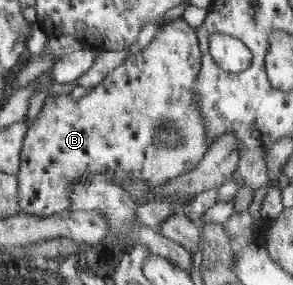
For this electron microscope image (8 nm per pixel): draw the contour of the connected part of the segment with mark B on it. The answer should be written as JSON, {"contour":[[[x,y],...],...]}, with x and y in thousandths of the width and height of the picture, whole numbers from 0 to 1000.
{"contour":[[[604,67],[590,77],[549,88],[526,119],[515,147],[491,165],[478,189],[440,196],[403,239],[392,239],[362,267],[358,281],[321,312],[307,316],[287,340],[253,351],[246,337],[191,337],[154,351],[130,414],[102,439],[89,467],[85,512],[72,540],[68,611],[68,744],[96,754],[130,754],[167,761],[239,730],[239,670],[246,656],[294,628],[294,614],[321,607],[328,614],[372,614],[382,628],[410,639],[423,625],[444,632],[495,635],[515,660],[567,649],[580,628],[635,611],[676,586],[676,572],[696,561],[703,537],[717,526],[703,498],[703,421],[686,404],[672,372],[676,337],[662,323],[662,298],[676,288],[689,239],[689,175],[676,154],[669,105],[635,70]]]}

